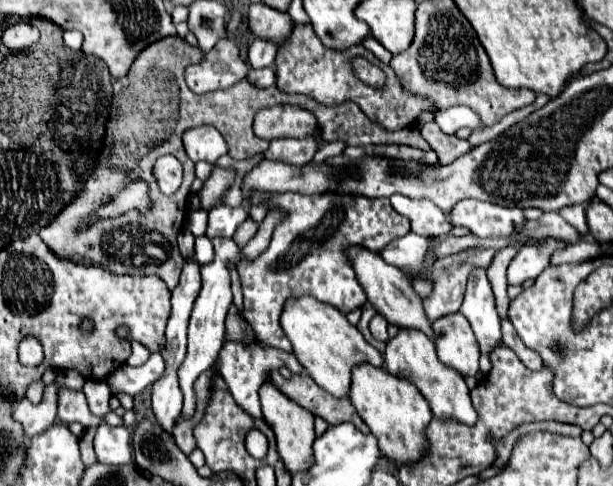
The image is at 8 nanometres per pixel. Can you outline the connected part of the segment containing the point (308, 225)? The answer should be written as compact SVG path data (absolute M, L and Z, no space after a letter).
M292 191L250 193L248 205L260 203L268 205L268 211L284 211L284 217L274 227L270 247L256 261L238 263L244 291L244 319L252 325L262 343L292 353L292 345L280 325L284 303L290 297L312 295L322 303L334 305L344 315L362 307L366 297L346 255L348 247L358 245L372 253L380 253L390 241L410 231L410 221L398 215L388 199L368 199L358 195L302 195Z

